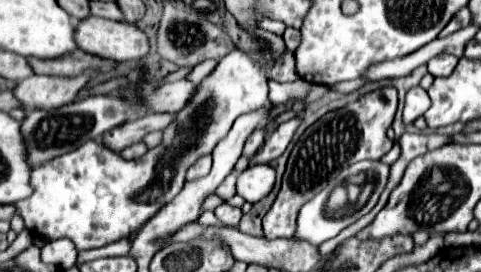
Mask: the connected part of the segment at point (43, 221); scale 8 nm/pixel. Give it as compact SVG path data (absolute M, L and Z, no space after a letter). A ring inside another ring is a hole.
M236 49L228 53L224 59L220 59L218 67L204 81L198 83L198 89L192 101L180 113L176 113L176 121L164 129L162 145L158 145L156 149L150 149L138 161L126 161L119 153L104 149L96 141L88 141L80 145L80 149L74 149L72 153L54 157L52 161L46 161L44 165L36 165L32 169L34 193L16 203L18 213L22 215L26 229L30 233L50 237L50 239L66 237L76 245L78 251L104 247L108 243L124 239L130 235L130 231L146 223L156 211L160 211L166 203L170 203L182 191L186 169L194 165L196 159L200 159L202 155L212 153L214 145L224 137L224 133L228 133L236 117L262 109L266 105L266 99L268 99L268 81L262 69L256 67L250 55Z

